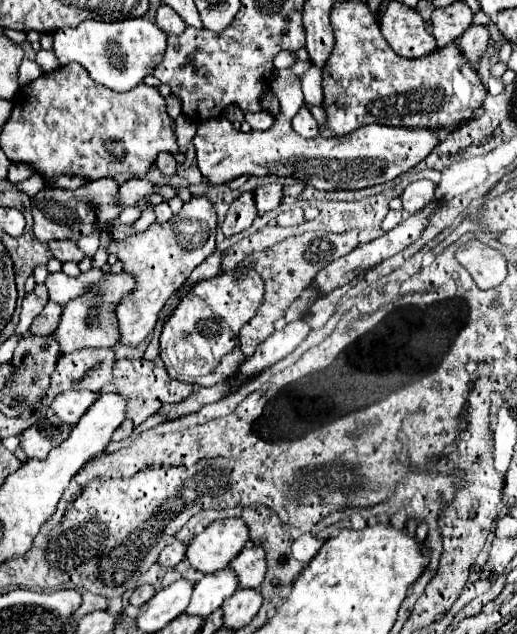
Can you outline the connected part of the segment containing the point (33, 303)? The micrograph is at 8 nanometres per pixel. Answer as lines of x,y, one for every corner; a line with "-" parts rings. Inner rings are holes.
35,284
33,292
25,294
23,298
23,310
21,310
21,320
19,320
19,326
17,326
17,334
27,334
29,332
29,326
33,322
33,318
43,310
43,306
47,304
47,288
43,284

